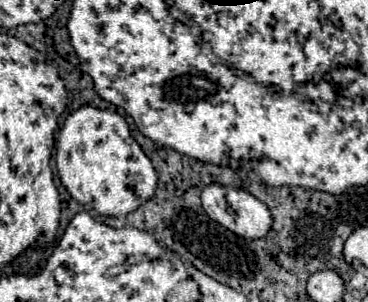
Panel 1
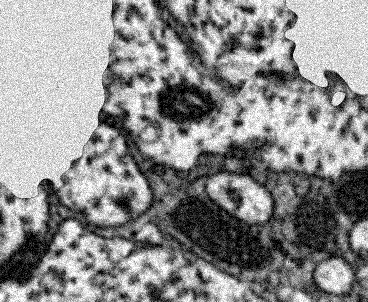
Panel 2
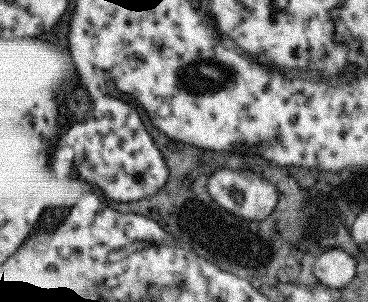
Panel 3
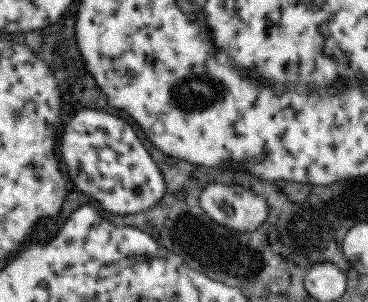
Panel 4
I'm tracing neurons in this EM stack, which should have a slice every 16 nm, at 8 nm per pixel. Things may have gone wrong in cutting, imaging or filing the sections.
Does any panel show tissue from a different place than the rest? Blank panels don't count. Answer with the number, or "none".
none

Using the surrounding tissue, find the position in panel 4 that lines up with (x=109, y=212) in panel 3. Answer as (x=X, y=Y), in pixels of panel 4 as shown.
(x=105, y=225)

